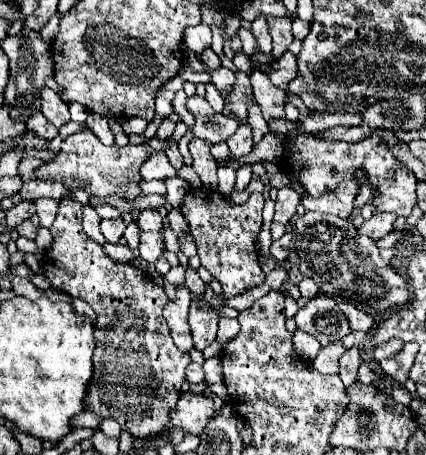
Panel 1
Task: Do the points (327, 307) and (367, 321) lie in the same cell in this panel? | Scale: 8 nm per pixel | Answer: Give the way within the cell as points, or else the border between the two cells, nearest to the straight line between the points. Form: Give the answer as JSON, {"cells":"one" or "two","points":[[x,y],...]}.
{"cells":"two","points":[[337,300],[338,307],[341,309],[341,312],[345,314],[346,319],[349,321],[352,331]]}

